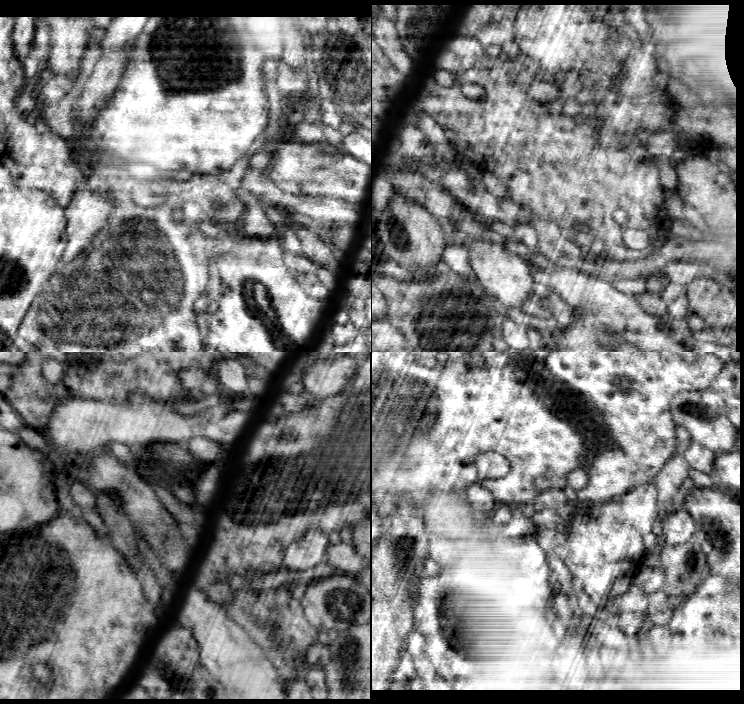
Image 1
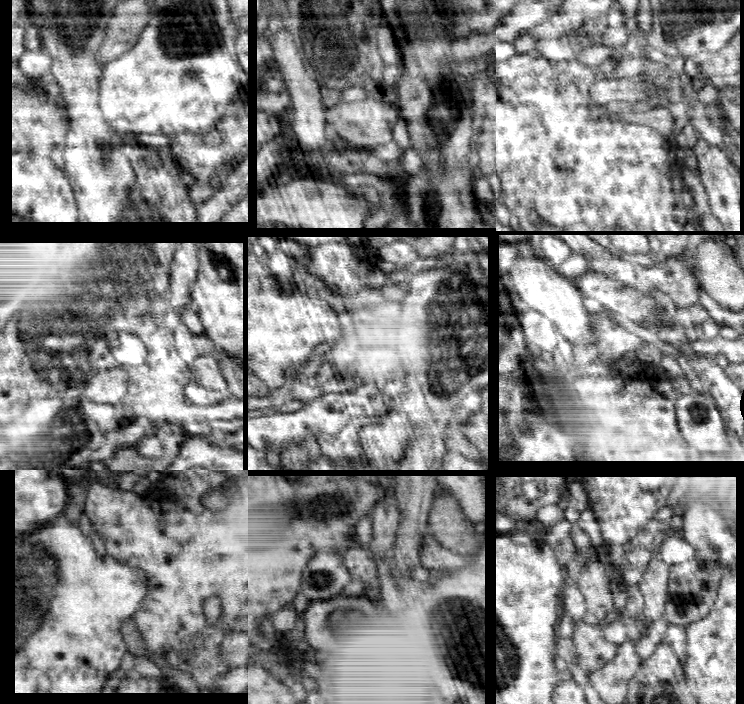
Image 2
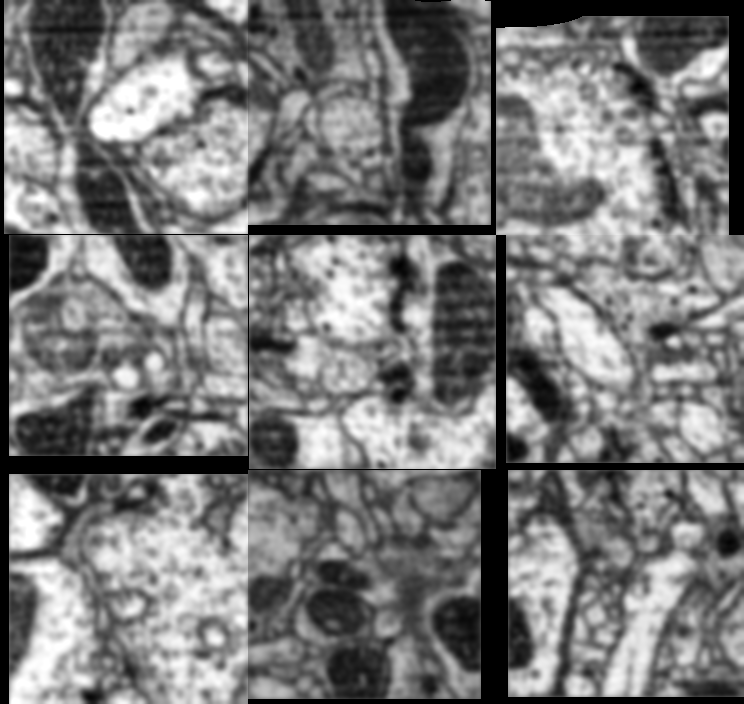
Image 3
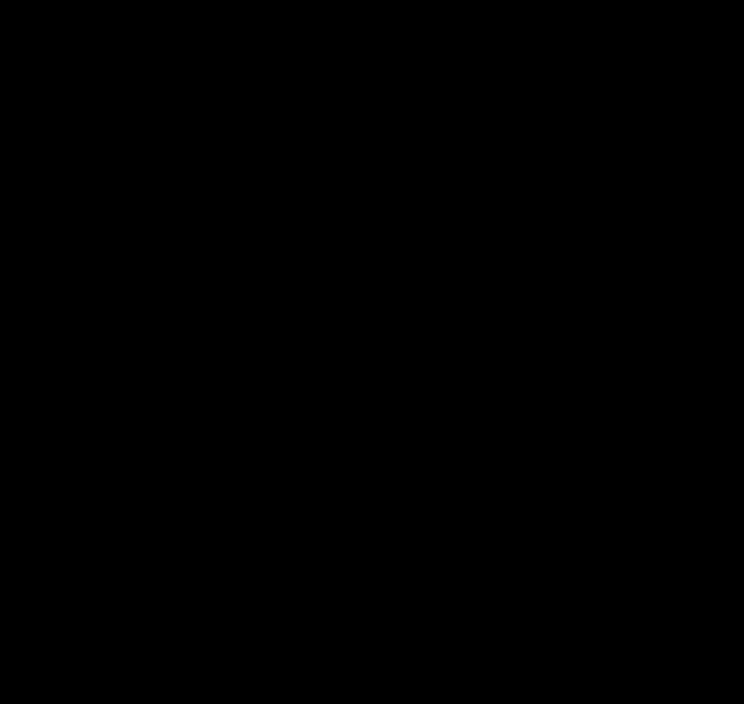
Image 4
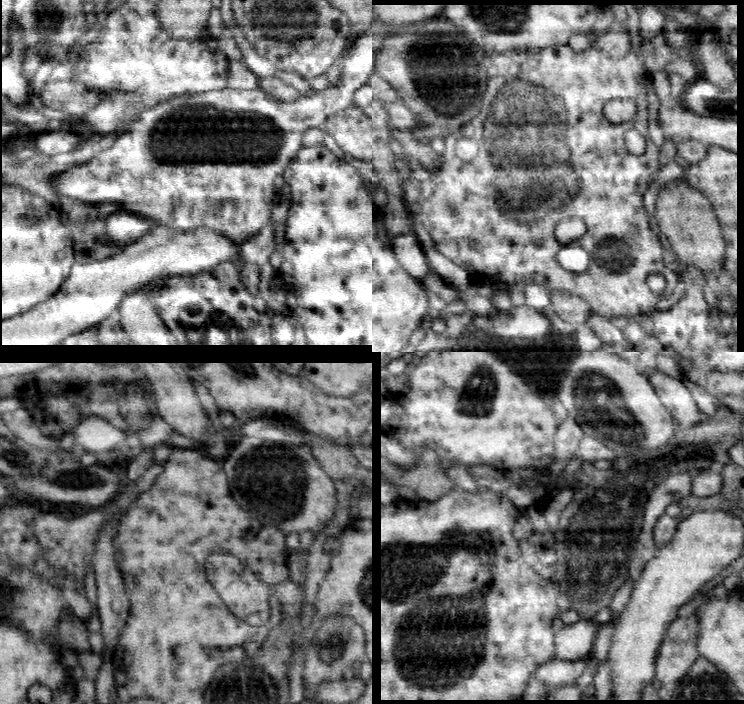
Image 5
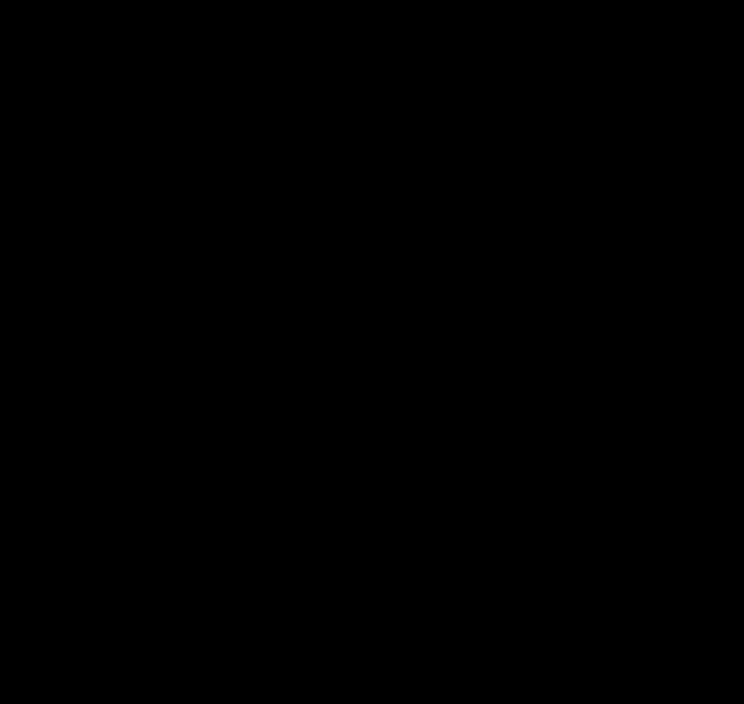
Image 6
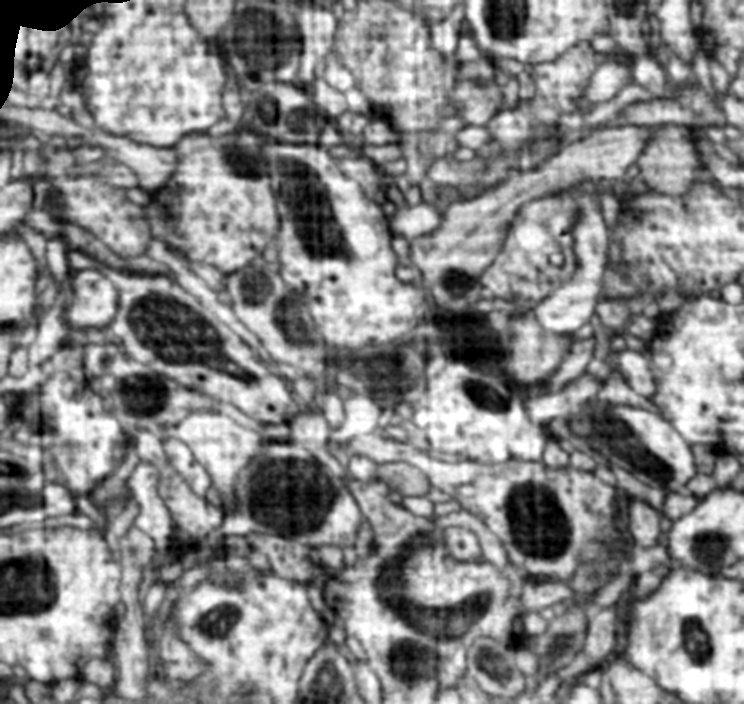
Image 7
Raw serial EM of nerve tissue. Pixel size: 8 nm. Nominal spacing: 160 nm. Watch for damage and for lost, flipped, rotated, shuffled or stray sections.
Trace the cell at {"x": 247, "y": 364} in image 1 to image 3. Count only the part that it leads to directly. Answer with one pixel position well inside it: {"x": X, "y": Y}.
{"x": 283, "y": 399}

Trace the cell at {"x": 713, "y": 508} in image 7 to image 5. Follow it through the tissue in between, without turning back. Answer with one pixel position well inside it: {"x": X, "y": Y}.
{"x": 706, "y": 541}

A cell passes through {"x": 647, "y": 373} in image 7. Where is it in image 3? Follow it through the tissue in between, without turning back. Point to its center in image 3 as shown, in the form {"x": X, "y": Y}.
{"x": 699, "y": 424}

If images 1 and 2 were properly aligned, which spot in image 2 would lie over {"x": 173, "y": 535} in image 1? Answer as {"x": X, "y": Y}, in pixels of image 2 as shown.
{"x": 166, "y": 517}

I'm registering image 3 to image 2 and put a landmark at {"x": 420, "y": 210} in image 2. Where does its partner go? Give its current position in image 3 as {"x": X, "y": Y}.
{"x": 407, "y": 207}

